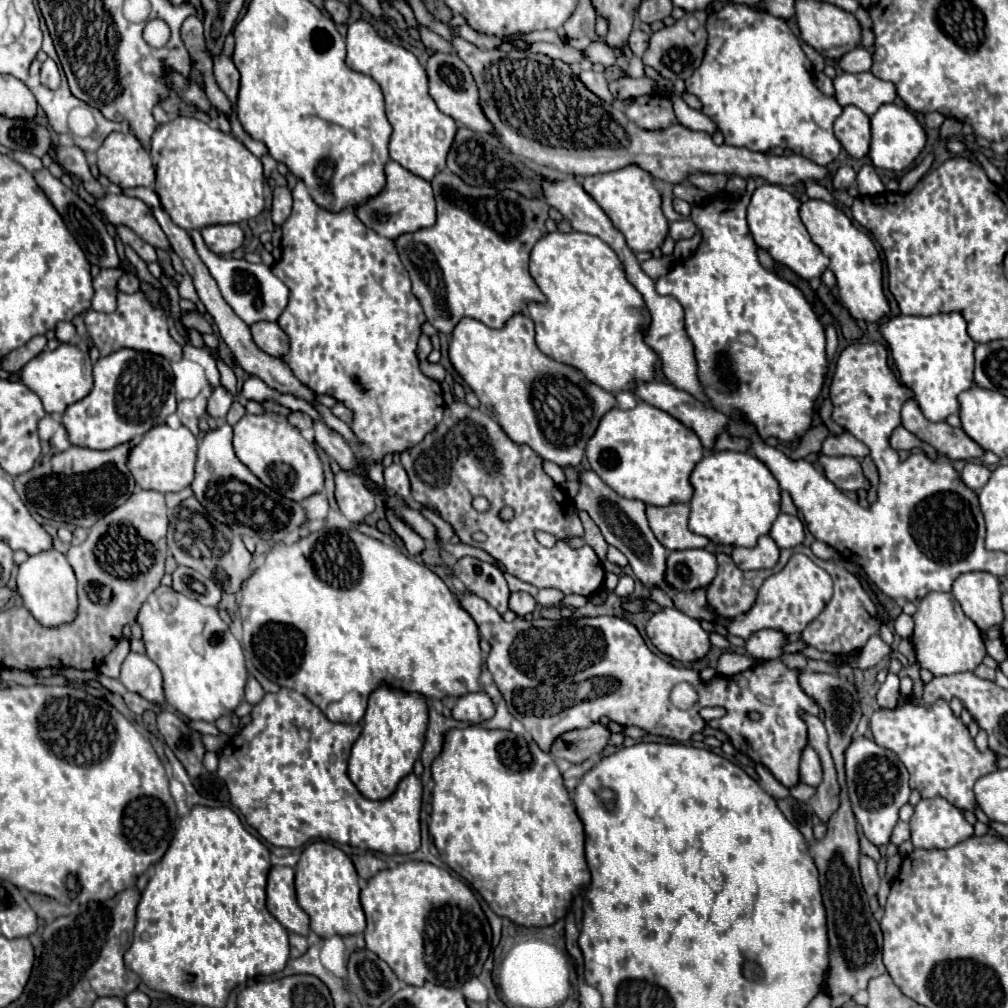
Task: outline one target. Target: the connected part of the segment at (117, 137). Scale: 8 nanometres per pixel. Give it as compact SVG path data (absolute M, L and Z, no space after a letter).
M112 132L98 148L98 170L120 188L154 184L154 164L148 150L132 134Z

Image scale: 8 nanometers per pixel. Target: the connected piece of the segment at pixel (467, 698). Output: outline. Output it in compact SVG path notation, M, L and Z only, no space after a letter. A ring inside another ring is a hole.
M482 690L462 694L452 708L452 718L462 720L462 722L470 722L470 724L484 722L492 716L494 716L494 704L492 704L490 696Z

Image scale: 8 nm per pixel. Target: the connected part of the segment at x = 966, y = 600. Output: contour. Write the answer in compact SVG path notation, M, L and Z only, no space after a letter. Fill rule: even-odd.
M966 572L952 584L952 594L960 602L964 614L980 628L1002 626L1000 582L990 572Z

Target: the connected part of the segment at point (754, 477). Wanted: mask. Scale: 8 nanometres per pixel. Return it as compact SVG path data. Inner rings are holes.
M714 452L706 454L692 470L690 484L694 496L690 500L688 528L706 536L714 544L724 546L756 546L758 536L768 534L772 520L780 514L780 486L768 466L746 452Z

